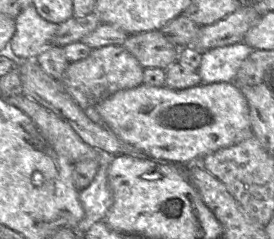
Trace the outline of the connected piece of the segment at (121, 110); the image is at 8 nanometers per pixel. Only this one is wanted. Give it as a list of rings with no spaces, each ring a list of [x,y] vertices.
[[[232,82],[170,89],[141,84],[120,90],[95,106],[104,126],[155,161],[195,164],[219,149],[254,135],[247,100]]]

